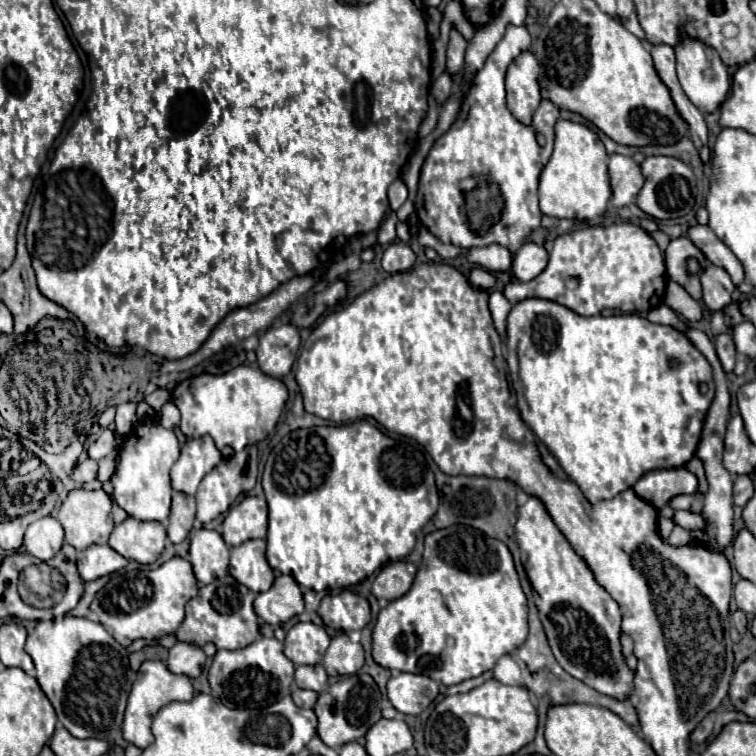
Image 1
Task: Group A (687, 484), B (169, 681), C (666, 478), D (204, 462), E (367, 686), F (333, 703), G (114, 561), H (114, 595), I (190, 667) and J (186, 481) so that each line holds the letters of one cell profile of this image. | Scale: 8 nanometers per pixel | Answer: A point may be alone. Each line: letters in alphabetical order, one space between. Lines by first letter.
A C
B
D J
E F
G
H
I

